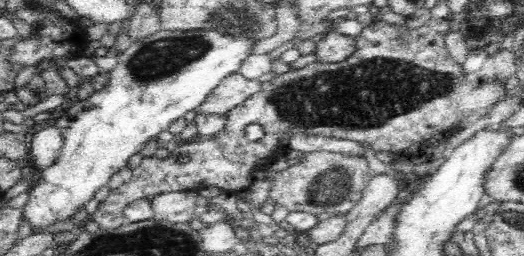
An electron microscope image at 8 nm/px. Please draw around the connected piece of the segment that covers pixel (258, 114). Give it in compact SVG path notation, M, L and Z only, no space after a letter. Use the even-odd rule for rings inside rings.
M431 16L421 27L413 27L413 29L407 29L407 25L393 25L393 23L386 23L385 21L377 20L375 23L370 26L365 26L361 29L361 33L357 35L355 38L355 52L345 59L345 61L341 61L339 63L322 63L321 61L313 61L313 63L309 63L309 65L305 65L305 67L301 67L301 69L292 69L289 73L283 73L283 75L277 75L275 79L269 82L262 83L262 89L258 93L255 93L250 99L243 102L241 106L235 107L228 115L227 115L227 126L224 131L221 131L218 135L215 135L211 138L203 138L195 137L191 142L183 141L182 145L173 146L170 149L170 154L167 158L161 159L154 157L144 157L141 161L141 165L139 167L135 167L132 170L131 180L125 185L121 185L121 187L117 188L115 191L111 191L109 193L109 197L103 201L99 205L99 208L92 214L91 219L99 225L100 229L104 229L105 231L115 231L115 229L119 229L122 227L126 221L123 217L123 211L127 208L131 203L138 201L139 199L145 199L149 195L157 195L161 193L170 193L171 191L193 191L199 192L201 189L205 189L205 187L219 187L219 189L223 189L224 192L240 192L245 191L250 188L251 185L254 185L255 177L253 177L253 171L255 169L259 169L259 167L263 167L268 169L269 164L279 157L285 155L285 144L283 144L284 137L289 136L299 136L300 134L305 133L305 136L313 136L313 137L323 137L323 138L335 138L335 140L349 140L356 141L359 143L367 143L369 147L371 147L371 151L375 151L375 153L381 153L381 151L385 151L385 153L393 153L393 155L399 155L399 159L406 159L409 157L419 157L419 155L423 154L424 151L427 151L429 147L433 147L433 145L437 145L437 143L441 143L441 141L445 141L446 139L450 139L449 135L453 135L460 130L466 129L472 121L481 120L483 117L489 115L489 113L495 108L497 101L501 101L505 95L507 95L507 91L505 91L505 85L503 85L503 81L499 81L499 79L493 79L493 81L481 81L481 83L471 83L469 81L469 77L464 69L464 65L461 63L457 63L451 55L449 55L449 49L447 49L447 45L445 45L445 37L447 37L448 33L448 20L449 18L439 18ZM256 123L260 125L265 131L265 136L260 141L249 141L247 137L245 137L245 129L249 127L249 125L253 125ZM181 157L187 157L187 161L183 163L183 161L179 161Z

